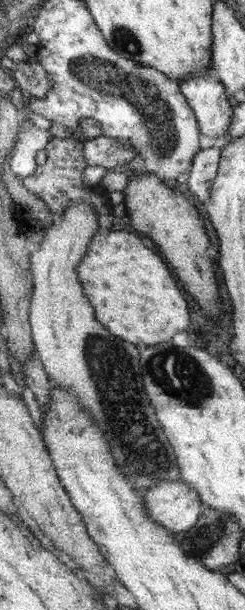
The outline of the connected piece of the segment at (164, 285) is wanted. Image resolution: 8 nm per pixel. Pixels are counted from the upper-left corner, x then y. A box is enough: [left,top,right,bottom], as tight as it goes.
[76,231,191,344]

